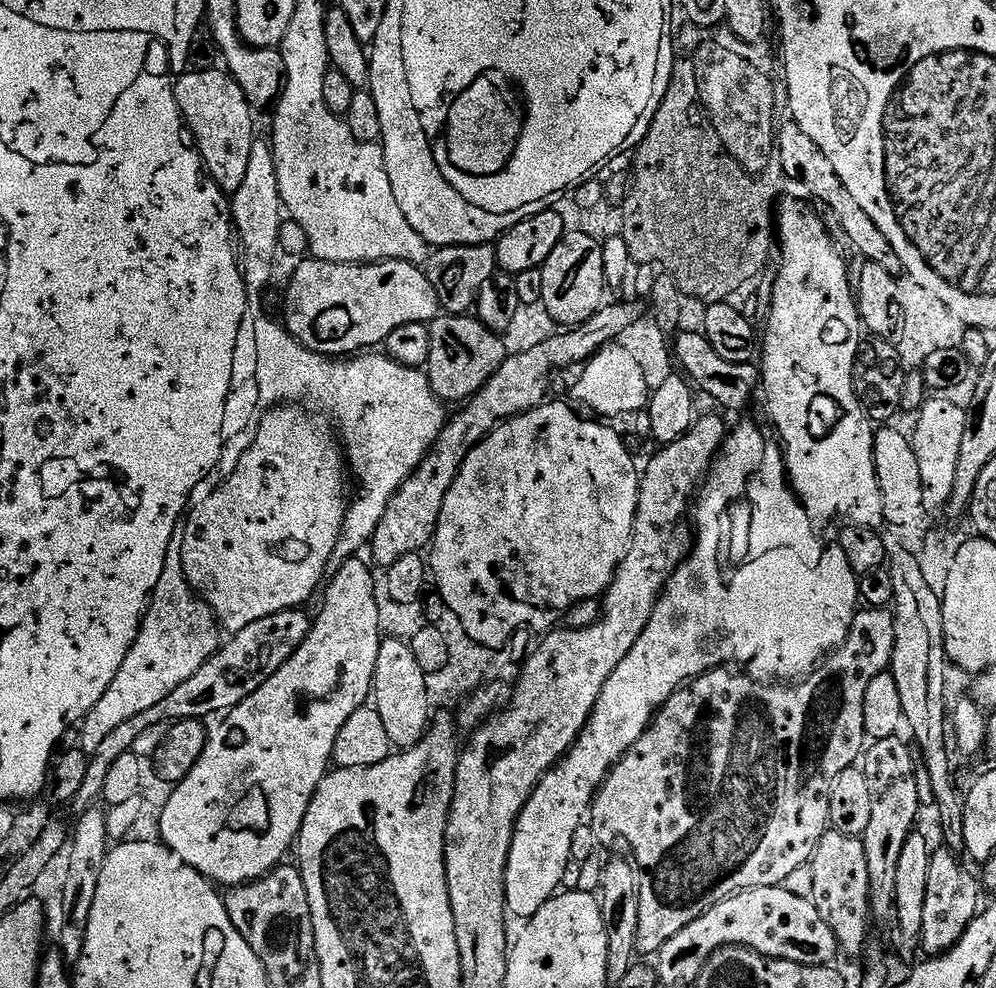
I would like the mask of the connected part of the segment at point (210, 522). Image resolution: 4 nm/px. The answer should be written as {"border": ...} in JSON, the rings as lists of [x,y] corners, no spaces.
{"border":[[[277,407],[261,418],[260,429],[256,432],[254,442],[244,452],[244,457],[238,462],[234,474],[223,486],[215,489],[211,494],[205,495],[208,497],[197,508],[195,505],[187,515],[184,524],[186,528],[184,530],[183,527],[182,530],[184,541],[179,541],[178,544],[182,554],[184,577],[188,580],[189,586],[207,604],[209,610],[212,611],[212,615],[216,617],[219,627],[228,634],[245,630],[249,624],[258,622],[262,618],[269,618],[270,615],[278,614],[280,611],[290,611],[303,606],[302,604],[306,603],[315,594],[316,587],[318,587],[317,592],[321,587],[322,581],[329,571],[328,563],[333,563],[336,540],[340,537],[340,530],[344,526],[346,501],[344,502],[344,482],[340,478],[340,472],[337,469],[338,464],[335,458],[328,456],[327,450],[324,449],[324,444],[320,441],[319,430],[308,420],[296,420],[295,414],[288,408],[291,407]]]}

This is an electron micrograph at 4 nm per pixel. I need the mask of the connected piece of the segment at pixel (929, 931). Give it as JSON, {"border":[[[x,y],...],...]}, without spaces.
{"border":[[[939,848],[938,851],[935,849],[929,857],[920,948],[932,958],[943,955],[960,941],[980,910],[978,886],[957,862],[957,857],[945,848]]]}

